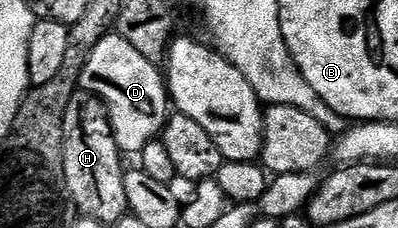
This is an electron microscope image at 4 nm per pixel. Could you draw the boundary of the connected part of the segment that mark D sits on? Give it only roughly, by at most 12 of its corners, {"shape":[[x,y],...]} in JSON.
{"shape":[[119,33],[79,84],[107,105],[120,154],[162,135],[169,95],[156,63]]}

